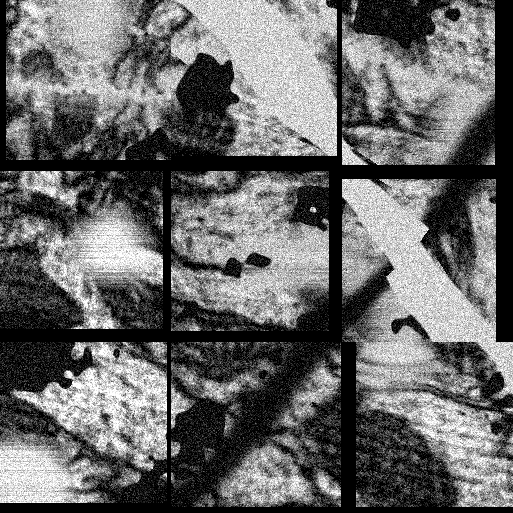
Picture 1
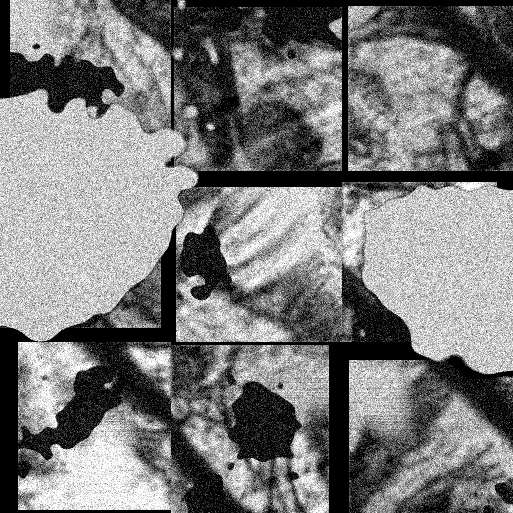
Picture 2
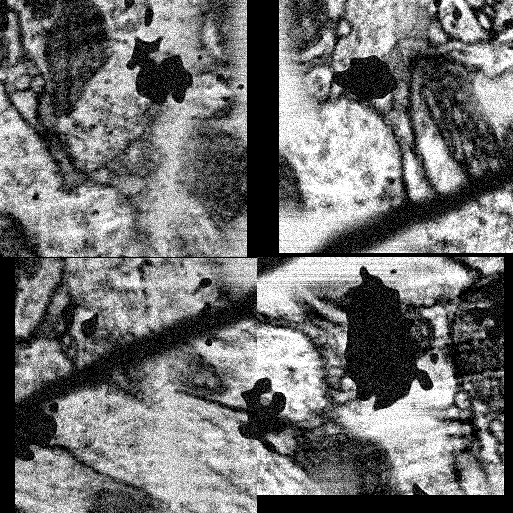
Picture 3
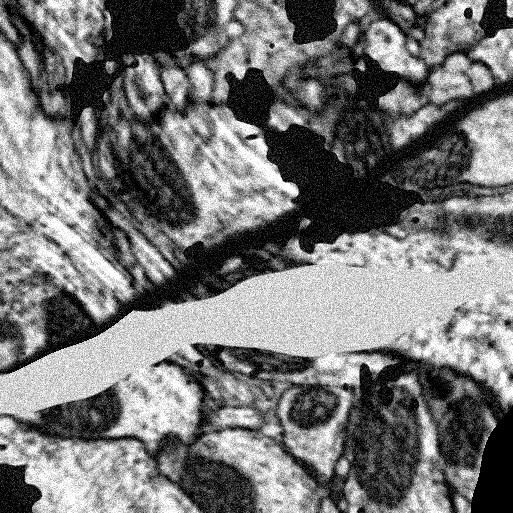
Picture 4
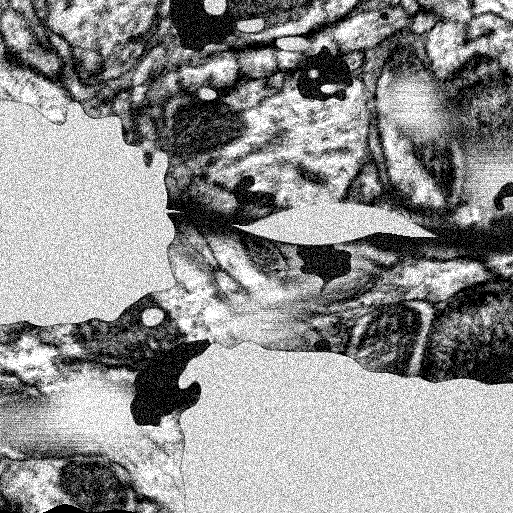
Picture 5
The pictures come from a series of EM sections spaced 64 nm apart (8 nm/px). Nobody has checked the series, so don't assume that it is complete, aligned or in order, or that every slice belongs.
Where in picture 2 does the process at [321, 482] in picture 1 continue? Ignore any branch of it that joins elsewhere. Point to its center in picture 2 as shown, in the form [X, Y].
[355, 144]

